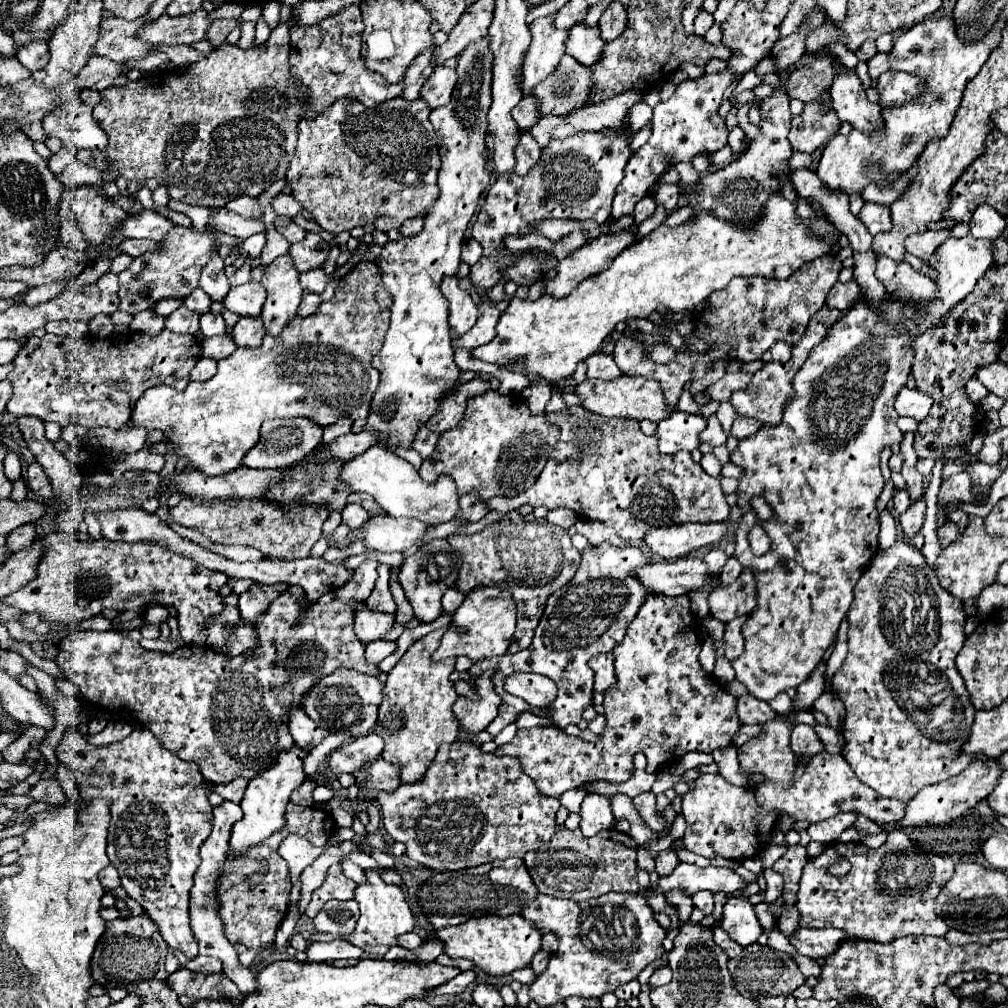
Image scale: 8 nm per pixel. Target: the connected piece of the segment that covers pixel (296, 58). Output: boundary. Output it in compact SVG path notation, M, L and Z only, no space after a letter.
M358 6L344 8L338 12L338 16L330 16L330 20L322 20L318 26L310 28L292 28L290 30L290 62L296 78L310 88L312 108L304 112L304 118L314 118L322 112L322 108L330 106L334 98L340 96L352 96L358 102L362 102L368 108L380 106L390 98L400 96L402 82L398 84L386 84L382 76L376 72L370 72L360 56L362 48L362 14Z

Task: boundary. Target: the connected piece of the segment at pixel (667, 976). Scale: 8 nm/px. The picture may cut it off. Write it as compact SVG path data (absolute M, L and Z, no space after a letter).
M664 966L664 968L660 968L660 970L656 970L652 976L650 976L650 986L664 986L664 984L668 984L672 980L672 972L670 972L670 968L668 966Z

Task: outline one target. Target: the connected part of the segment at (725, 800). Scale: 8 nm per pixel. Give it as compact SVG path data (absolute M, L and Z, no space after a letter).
M776 716L776 720L764 726L764 732L758 738L738 746L740 772L746 776L760 772L766 776L764 784L740 788L726 782L720 774L700 774L694 780L694 788L682 796L682 812L686 818L686 850L706 858L722 856L744 860L758 856L768 844L770 828L774 826L776 818L783 814L810 824L830 818L838 812L862 814L878 824L894 824L904 816L906 804L900 800L886 800L862 784L846 760L842 760L842 754L816 754L808 762L802 778L793 782L796 756L790 750L790 728L790 722L784 722L782 716Z

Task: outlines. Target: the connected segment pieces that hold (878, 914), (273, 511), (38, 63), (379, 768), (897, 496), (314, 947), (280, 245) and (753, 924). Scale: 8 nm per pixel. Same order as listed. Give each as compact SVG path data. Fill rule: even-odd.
M894 828L888 834L888 840L876 850L870 850L858 842L830 844L820 856L810 858L804 866L800 890L796 894L800 924L806 924L806 928L840 928L850 938L870 940L876 944L890 944L900 936L944 936L948 926L936 914L936 898L942 886L950 880L952 872L954 862L950 858L918 848L900 828ZM832 860L848 860L852 864L850 872L844 876L832 876L828 872Z
M184 498L180 504L168 510L170 518L176 524L194 528L218 544L246 544L258 548L264 556L278 556L284 560L308 558L314 542L322 534L322 524L328 518L328 512L320 506L306 506L304 510L284 512L276 506L270 506L262 500L210 500L196 502Z
M34 40L34 42L28 42L24 44L18 52L16 52L16 58L20 60L20 64L24 68L28 68L30 72L34 70L42 70L48 60L50 60L50 52L48 52L48 44L44 40Z
M382 756L374 760L376 764L370 764L370 768L362 768L362 772L354 772L360 788L378 788L390 792L398 786L398 768L394 764L386 764Z
M894 490L894 494L892 494L892 504L894 504L894 510L896 510L898 514L906 512L906 508L910 506L910 496L908 496L908 492L906 492L906 490Z
M342 938L332 942L312 942L306 948L306 958L310 962L334 962L340 958L362 958L362 950Z
M270 226L268 230L266 230L266 246L264 246L264 250L262 250L262 254L260 254L260 264L270 264L270 262L274 262L282 252L288 252L288 248L290 248L290 244L288 244L288 240L274 228L274 226Z
M746 896L728 898L722 910L720 928L724 928L728 936L732 936L738 944L744 944L744 946L754 944L758 936L764 932L754 908L756 906L750 904Z

